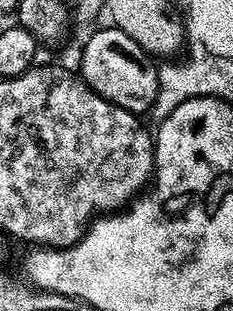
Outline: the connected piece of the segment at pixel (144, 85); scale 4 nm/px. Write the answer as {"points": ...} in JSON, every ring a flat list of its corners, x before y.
{"points":[[111,24,105,26,105,30,91,31,93,34,80,54,79,73,95,94,101,94,115,106,126,108,132,114,147,115,156,103,156,93,160,87,157,63,152,63,155,62,153,55,126,36,126,32,117,30]]}

